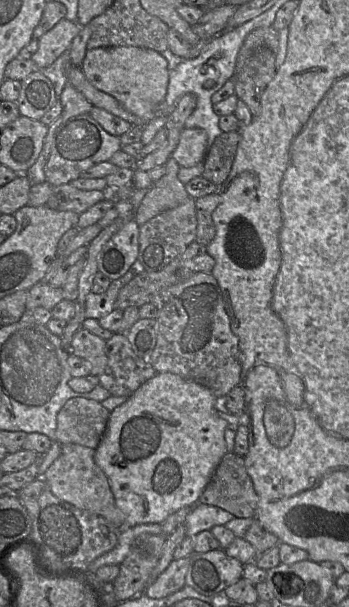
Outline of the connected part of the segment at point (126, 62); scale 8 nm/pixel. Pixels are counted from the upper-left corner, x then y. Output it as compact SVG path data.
M134 46L87 50L81 70L98 90L114 97L128 112L148 123L158 115L165 101L169 83L167 60L152 49Z

